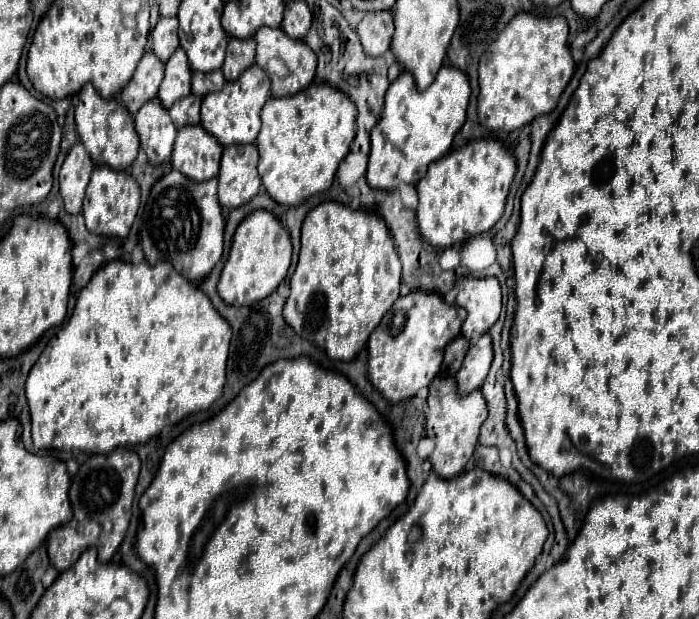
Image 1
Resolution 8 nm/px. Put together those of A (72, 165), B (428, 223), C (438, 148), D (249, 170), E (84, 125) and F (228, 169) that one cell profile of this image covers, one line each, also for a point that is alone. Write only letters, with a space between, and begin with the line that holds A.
A
B
C
D F
E

